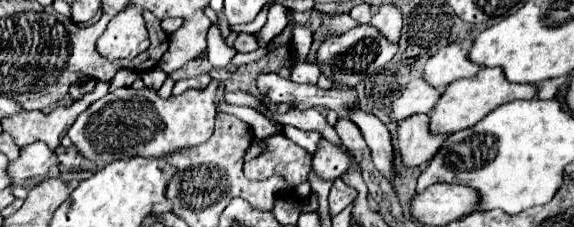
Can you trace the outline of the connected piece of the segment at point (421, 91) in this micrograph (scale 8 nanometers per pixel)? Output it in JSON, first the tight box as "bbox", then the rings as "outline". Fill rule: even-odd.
{"bbox":[391,78,443,122],"outline":[[[415,78],[407,84],[401,98],[393,102],[391,118],[401,122],[413,114],[421,114],[421,112],[427,114],[431,112],[431,108],[435,108],[441,94],[443,94],[443,88],[431,88],[431,84],[427,84],[423,78]]]}

